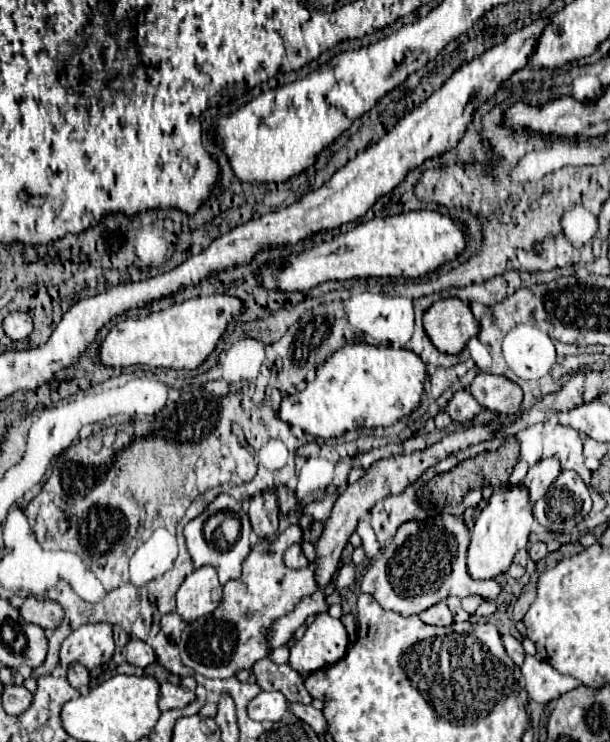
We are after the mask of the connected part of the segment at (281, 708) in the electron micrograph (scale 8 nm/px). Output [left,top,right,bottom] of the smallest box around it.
[248,692,288,722]

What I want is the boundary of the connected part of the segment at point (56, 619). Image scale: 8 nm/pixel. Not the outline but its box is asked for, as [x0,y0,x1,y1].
[20,596,64,630]

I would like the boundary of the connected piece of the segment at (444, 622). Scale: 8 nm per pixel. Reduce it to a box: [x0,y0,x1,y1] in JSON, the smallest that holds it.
[418,602,454,626]

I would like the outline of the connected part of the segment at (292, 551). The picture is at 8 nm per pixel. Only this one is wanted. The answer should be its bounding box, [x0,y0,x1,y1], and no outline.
[284,544,310,568]

